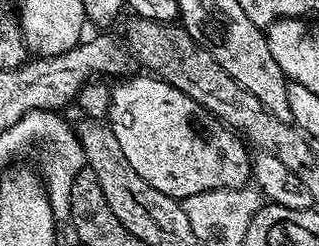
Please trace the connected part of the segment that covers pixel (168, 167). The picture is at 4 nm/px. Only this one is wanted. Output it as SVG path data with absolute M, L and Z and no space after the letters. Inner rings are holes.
M135 76L120 80L116 84L119 86L110 90L109 124L117 143L121 143L121 151L125 151L125 159L145 183L170 197L186 199L201 191L241 189L252 180L253 153L240 134L218 127L202 137L191 126L197 112L192 97L158 76Z

